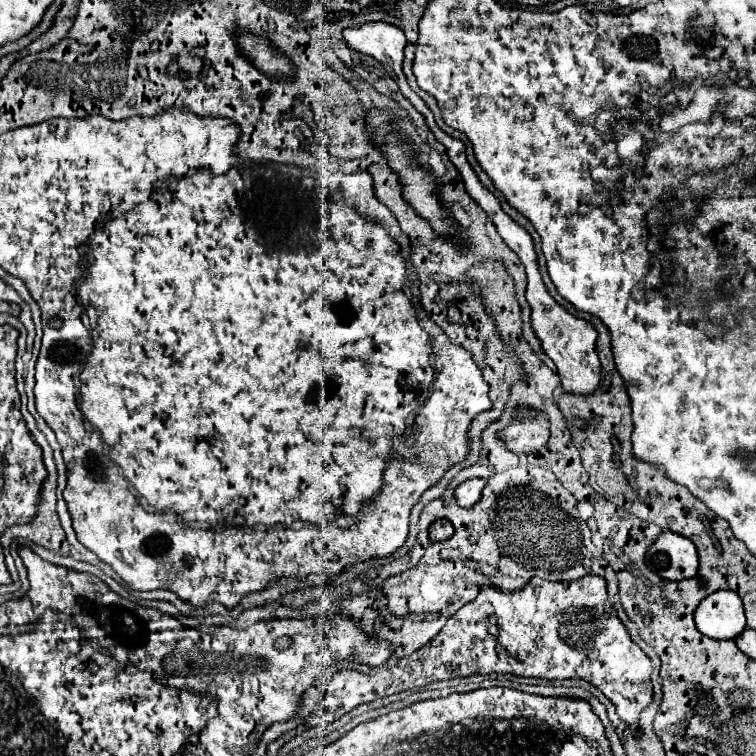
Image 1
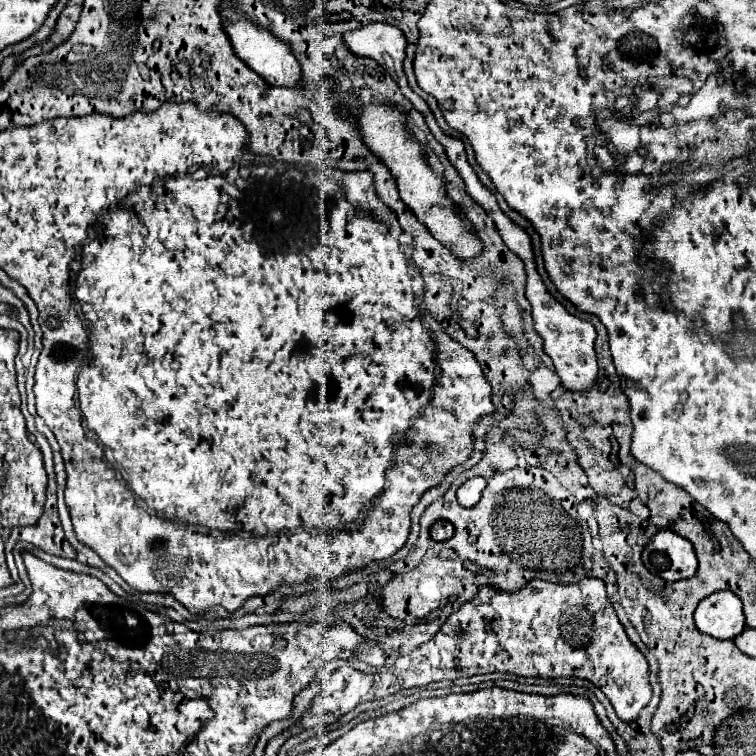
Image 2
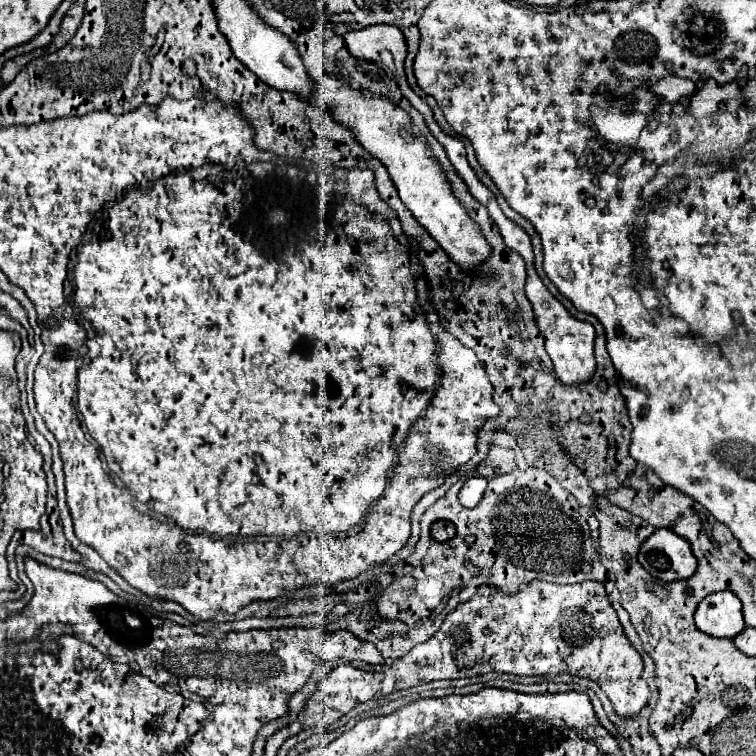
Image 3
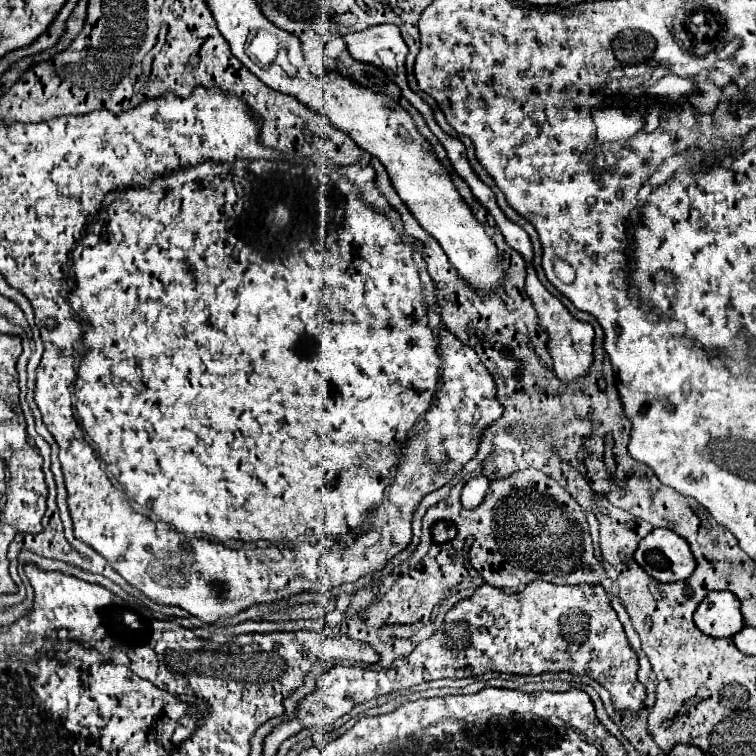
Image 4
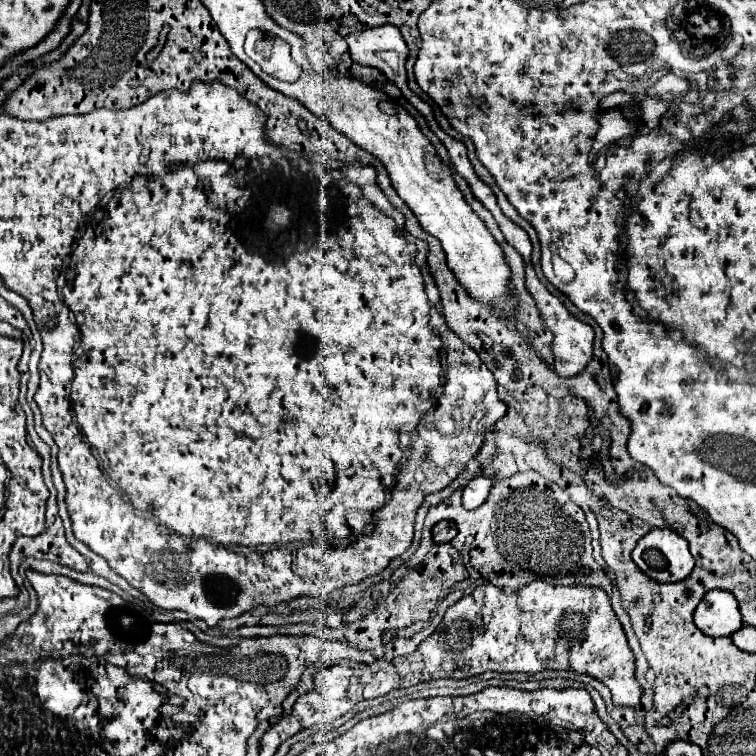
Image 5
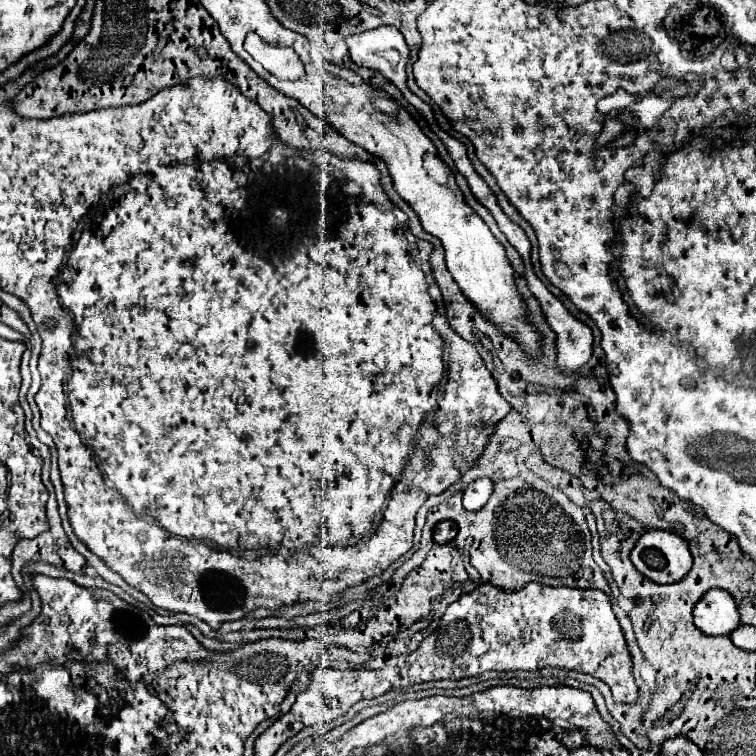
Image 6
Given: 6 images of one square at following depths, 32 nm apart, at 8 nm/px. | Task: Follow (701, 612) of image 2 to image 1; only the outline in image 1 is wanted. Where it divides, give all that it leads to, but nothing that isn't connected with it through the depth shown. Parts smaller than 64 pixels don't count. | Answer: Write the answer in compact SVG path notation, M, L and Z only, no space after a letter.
M718 590L702 600L694 612L696 628L714 640L736 638L746 630L742 600L732 590Z

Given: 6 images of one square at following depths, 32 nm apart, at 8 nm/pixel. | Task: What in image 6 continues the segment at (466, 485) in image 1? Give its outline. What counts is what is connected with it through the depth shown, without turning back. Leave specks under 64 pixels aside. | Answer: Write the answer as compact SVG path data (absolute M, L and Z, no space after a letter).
M480 478L480 480L472 482L464 490L464 508L466 510L472 510L472 512L480 510L488 502L488 498L492 494L492 488L494 488L494 484L488 478Z

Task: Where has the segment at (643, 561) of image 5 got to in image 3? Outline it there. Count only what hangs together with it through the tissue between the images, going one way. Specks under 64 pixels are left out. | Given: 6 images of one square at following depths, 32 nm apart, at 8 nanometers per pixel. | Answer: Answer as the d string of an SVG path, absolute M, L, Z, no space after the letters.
M658 528L644 540L638 560L648 574L662 582L686 580L696 572L696 558L688 540L666 528Z

